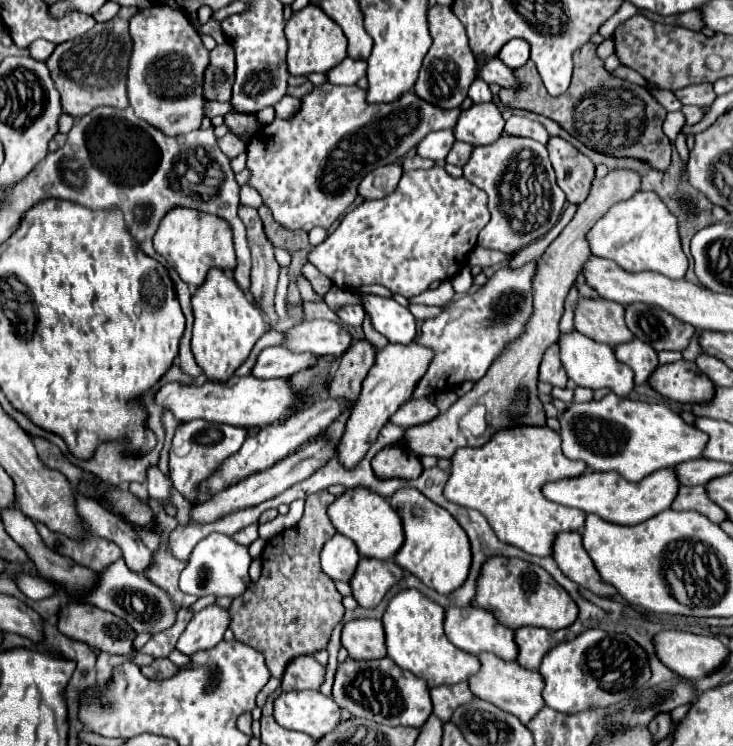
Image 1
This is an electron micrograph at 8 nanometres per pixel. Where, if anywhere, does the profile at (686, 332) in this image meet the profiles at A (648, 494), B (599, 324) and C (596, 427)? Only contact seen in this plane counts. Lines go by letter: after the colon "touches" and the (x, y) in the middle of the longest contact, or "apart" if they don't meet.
A: apart
B: touches (626, 324)
C: apart

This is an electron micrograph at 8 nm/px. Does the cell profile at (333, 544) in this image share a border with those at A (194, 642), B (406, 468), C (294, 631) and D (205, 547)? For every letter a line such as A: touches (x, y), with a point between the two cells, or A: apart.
A: apart
B: apart
C: touches (320, 558)
D: apart

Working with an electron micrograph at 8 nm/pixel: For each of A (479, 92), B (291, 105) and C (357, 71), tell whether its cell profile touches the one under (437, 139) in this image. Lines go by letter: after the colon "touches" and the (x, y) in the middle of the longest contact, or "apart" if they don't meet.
A: apart
B: apart
C: apart

